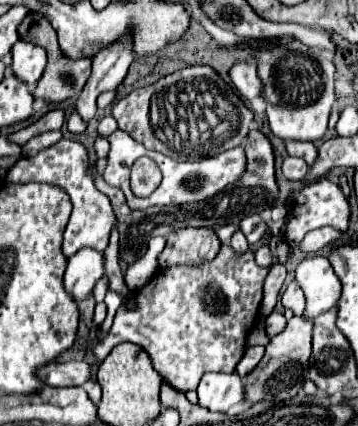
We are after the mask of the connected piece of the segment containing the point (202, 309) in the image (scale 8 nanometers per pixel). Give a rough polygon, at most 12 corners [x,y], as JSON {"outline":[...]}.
{"outline":[[223,245],[117,309],[103,361],[143,347],[179,391],[235,371],[267,269]]}

